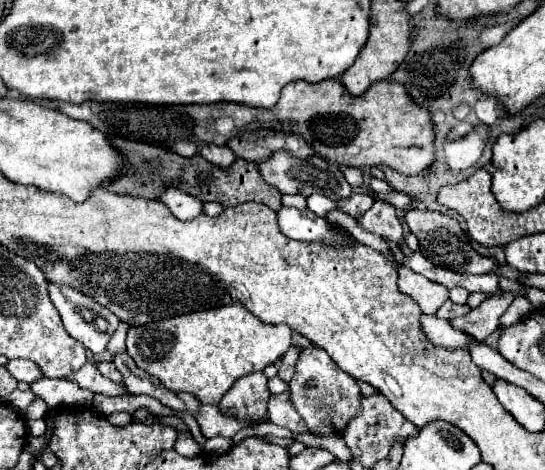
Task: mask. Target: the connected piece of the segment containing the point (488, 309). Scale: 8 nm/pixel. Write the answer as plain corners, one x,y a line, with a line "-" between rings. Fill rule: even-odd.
506,292
504,298
500,300
484,300
478,308
470,310
466,316
452,320
452,324
464,330
466,334
472,334
476,340
484,342
500,326
500,316
506,312
514,298
516,294

